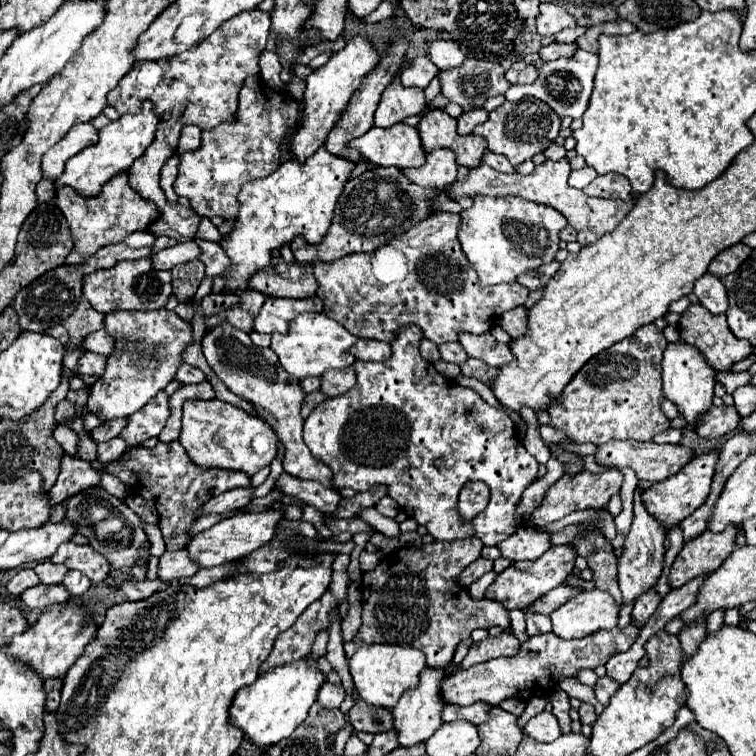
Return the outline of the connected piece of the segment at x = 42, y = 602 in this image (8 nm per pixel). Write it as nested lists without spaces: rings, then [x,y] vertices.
[[[39,584],[39,586],[33,586],[21,594],[21,600],[25,606],[39,608],[39,610],[45,610],[55,604],[65,604],[69,598],[71,598],[71,594],[61,584],[57,584],[57,586]]]

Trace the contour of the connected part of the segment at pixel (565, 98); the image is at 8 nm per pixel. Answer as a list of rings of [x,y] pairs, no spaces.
[[[577,50],[571,58],[559,58],[553,62],[545,62],[539,68],[539,78],[535,84],[517,84],[511,86],[505,92],[505,100],[517,102],[521,100],[525,94],[531,94],[537,100],[543,100],[545,104],[549,104],[557,116],[571,116],[571,118],[581,118],[583,112],[587,110],[587,102],[593,90],[593,76],[597,72],[597,56],[585,50]]]

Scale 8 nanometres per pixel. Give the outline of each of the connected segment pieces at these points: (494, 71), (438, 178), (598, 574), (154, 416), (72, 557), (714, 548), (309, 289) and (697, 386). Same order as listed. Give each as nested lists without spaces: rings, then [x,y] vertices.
[[[471,58],[451,70],[437,74],[441,94],[461,106],[463,112],[481,108],[487,98],[503,94],[511,84],[505,80],[505,68],[499,62]]]
[[[435,150],[435,152],[427,154],[427,160],[423,166],[405,168],[401,172],[405,172],[407,180],[413,180],[415,184],[419,184],[423,188],[445,190],[453,184],[455,176],[457,176],[455,154],[449,150]]]
[[[571,524],[559,532],[551,532],[551,544],[571,544],[575,552],[583,556],[593,570],[595,588],[609,592],[618,605],[623,604],[617,584],[617,558],[613,554],[611,542],[601,532],[587,530],[585,524]]]
[[[159,392],[149,404],[145,404],[139,412],[129,416],[127,428],[121,432],[121,438],[129,448],[143,444],[149,438],[159,436],[165,422],[169,418],[169,396]]]
[[[75,542],[61,544],[57,554],[51,558],[51,562],[65,564],[71,570],[83,572],[93,584],[99,584],[109,576],[107,558],[103,554],[95,552],[91,546],[79,546]]]
[[[735,526],[719,534],[705,530],[697,538],[685,542],[667,576],[669,586],[681,588],[683,584],[687,584],[687,580],[693,580],[695,576],[709,576],[709,572],[715,572],[725,562],[733,548],[735,548]]]
[[[281,254],[275,256],[273,266],[257,272],[249,286],[263,296],[279,298],[311,298],[317,292],[317,280],[313,276],[313,266],[307,264],[287,264]]]
[[[677,340],[677,342],[669,342],[665,352],[663,352],[663,392],[665,396],[677,404],[677,408],[681,410],[681,416],[691,424],[695,424],[695,420],[707,412],[707,408],[711,408],[711,400],[713,400],[713,386],[715,386],[715,380],[713,376],[716,375],[716,371],[703,360],[703,354],[683,342],[683,340]]]

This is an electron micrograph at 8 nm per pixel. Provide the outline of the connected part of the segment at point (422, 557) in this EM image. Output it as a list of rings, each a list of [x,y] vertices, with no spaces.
[[[479,538],[433,542],[423,548],[403,546],[397,552],[385,556],[375,570],[365,572],[361,580],[363,596],[363,626],[359,634],[345,644],[345,656],[351,658],[357,648],[371,642],[411,646],[425,652],[427,668],[447,670],[455,646],[469,638],[477,628],[499,626],[507,630],[511,626],[509,610],[495,600],[473,600],[465,586],[459,586],[455,578],[481,556],[483,542]]]

